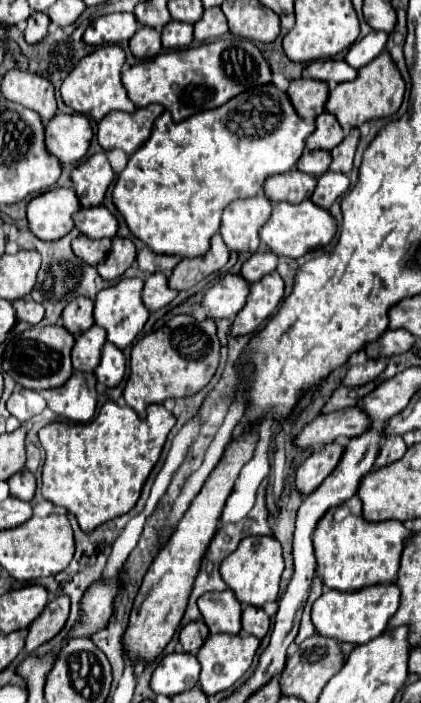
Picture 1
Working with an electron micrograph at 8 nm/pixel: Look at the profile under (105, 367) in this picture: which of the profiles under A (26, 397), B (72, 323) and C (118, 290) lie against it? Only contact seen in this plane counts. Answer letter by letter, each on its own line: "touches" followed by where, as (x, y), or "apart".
A: apart
B: apart
C: touches (114, 345)

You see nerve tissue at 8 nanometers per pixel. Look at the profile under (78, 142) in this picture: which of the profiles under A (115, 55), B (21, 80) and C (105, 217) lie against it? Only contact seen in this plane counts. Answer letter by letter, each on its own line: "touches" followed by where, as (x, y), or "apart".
A: touches (83, 114)
B: touches (50, 118)
C: apart

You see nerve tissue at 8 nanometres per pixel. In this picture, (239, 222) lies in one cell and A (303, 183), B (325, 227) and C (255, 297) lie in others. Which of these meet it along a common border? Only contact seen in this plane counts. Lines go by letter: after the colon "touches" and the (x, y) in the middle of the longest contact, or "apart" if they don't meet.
A: touches (267, 197)
B: touches (264, 223)
C: apart

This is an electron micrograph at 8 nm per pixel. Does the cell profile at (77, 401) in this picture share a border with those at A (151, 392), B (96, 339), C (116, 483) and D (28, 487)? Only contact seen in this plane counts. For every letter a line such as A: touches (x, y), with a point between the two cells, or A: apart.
A: apart
B: touches (83, 371)
C: touches (87, 421)
D: apart

